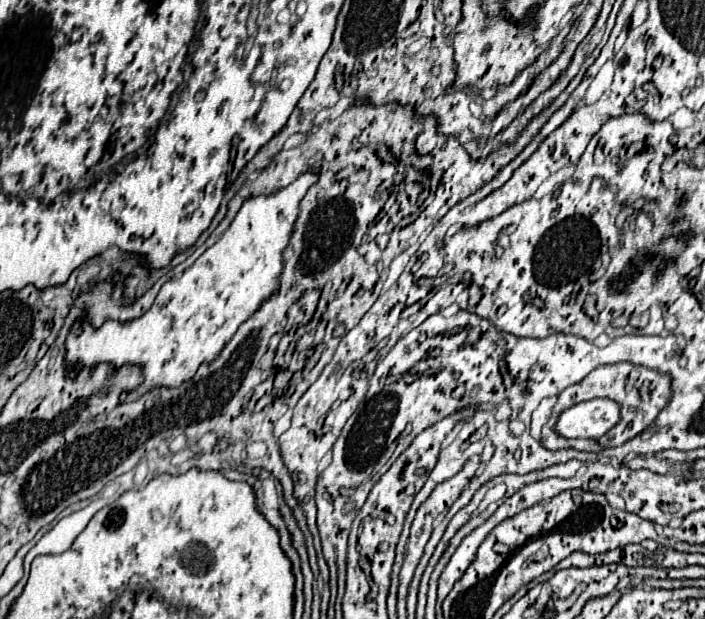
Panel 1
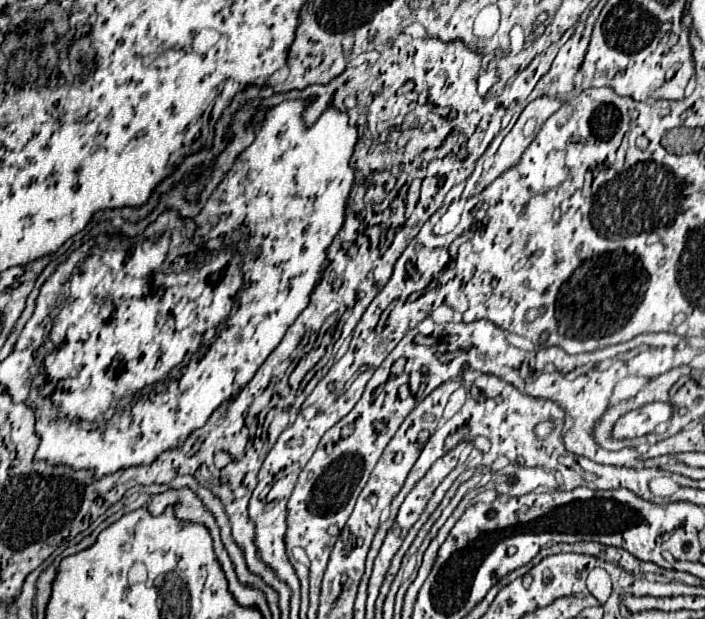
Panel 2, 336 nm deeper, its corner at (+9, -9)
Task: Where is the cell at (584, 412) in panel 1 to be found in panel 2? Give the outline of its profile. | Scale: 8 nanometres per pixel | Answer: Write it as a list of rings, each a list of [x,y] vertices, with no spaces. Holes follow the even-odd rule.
[[[649,403],[635,411],[625,413],[615,421],[611,437],[615,439],[633,439],[651,433],[657,423],[663,423],[671,417],[671,405],[669,403]]]

